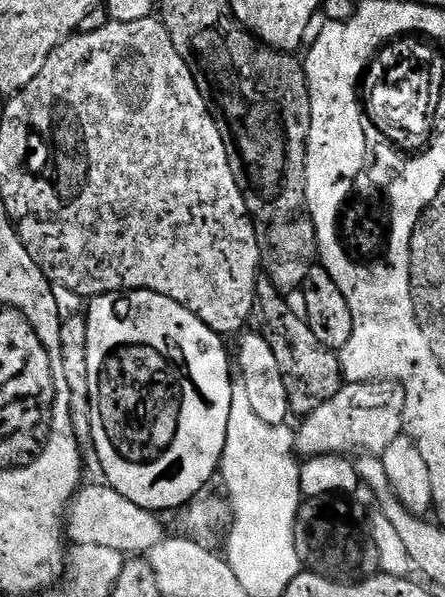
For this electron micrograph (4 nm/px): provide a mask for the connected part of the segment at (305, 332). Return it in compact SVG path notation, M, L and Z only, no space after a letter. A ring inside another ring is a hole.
M260 277L255 286L251 323L254 330L269 343L277 357L285 387L288 389L288 405L296 416L311 415L313 409L325 405L329 397L337 397L339 390L345 386L338 354L317 341L317 336L313 329L309 329L306 319L297 317L289 309L286 294L279 291L277 285L273 285L273 281L266 277Z

